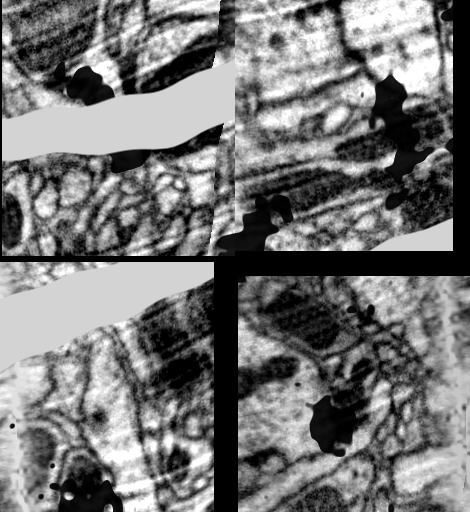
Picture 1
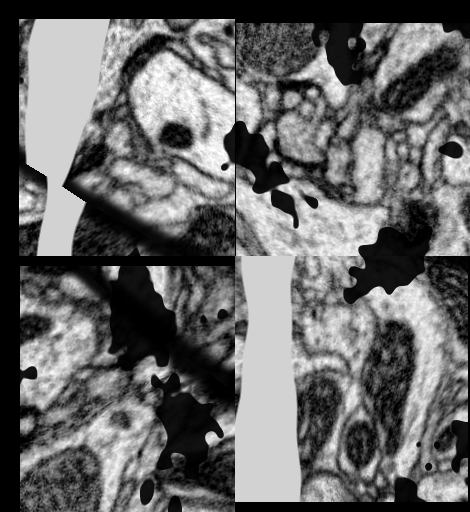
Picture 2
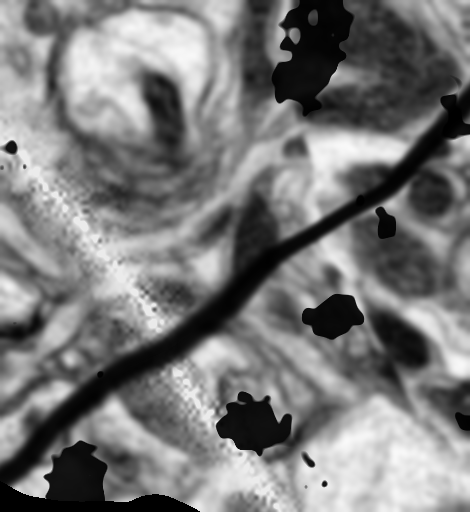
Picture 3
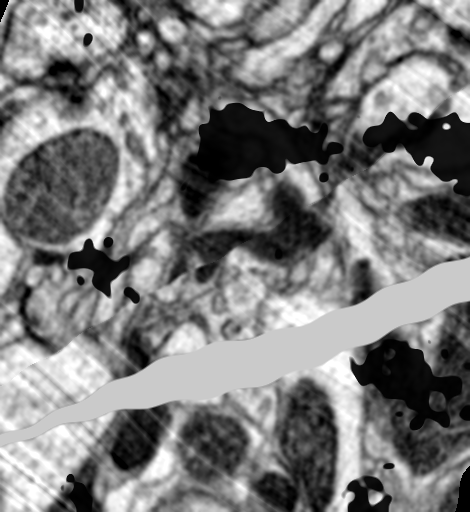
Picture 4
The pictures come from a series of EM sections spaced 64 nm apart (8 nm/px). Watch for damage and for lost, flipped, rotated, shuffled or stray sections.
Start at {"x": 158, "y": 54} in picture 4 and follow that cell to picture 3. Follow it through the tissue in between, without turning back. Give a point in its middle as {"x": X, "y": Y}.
{"x": 97, "y": 348}

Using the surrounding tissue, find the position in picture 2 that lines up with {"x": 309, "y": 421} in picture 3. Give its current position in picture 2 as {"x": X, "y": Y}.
{"x": 328, "y": 172}

